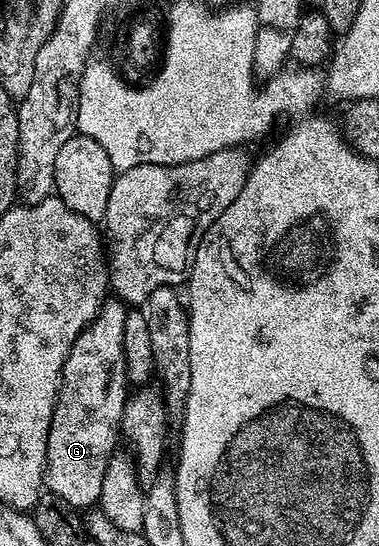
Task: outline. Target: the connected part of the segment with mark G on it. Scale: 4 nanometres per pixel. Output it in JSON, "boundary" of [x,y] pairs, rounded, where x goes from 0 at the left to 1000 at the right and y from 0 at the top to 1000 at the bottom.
{"boundary":[[[319,549],[298,551],[266,555],[259,575],[190,630],[166,670],[164,705],[127,791],[116,890],[177,929],[261,925],[277,859],[306,832],[301,815],[317,810],[322,756],[338,727],[322,636],[338,560]]]}

